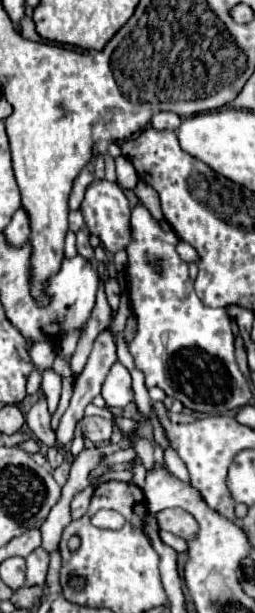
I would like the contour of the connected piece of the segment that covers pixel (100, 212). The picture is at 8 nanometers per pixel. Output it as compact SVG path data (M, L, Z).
M94 180L86 192L84 192L84 200L80 204L80 212L84 216L84 226L90 234L96 234L102 240L102 246L116 254L118 250L126 250L128 244L132 242L132 230L130 230L130 206L128 206L128 198L122 192L122 188L116 182L108 182L108 180Z

